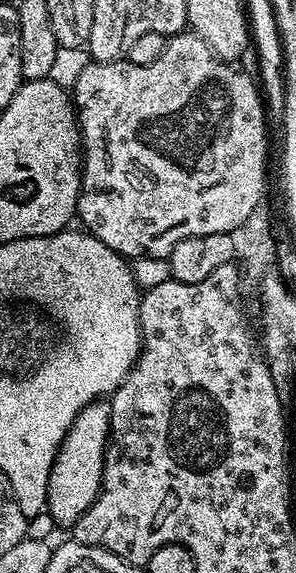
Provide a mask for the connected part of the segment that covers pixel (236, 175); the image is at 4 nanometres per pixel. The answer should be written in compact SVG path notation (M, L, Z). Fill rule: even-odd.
M185 30L169 39L164 45L162 54L154 58L149 64L132 64L127 58L113 60L107 64L101 60L89 62L86 70L78 77L74 89L74 107L76 119L80 126L82 141L82 171L80 173L80 197L76 203L78 220L81 220L88 235L98 238L110 250L119 256L135 262L140 259L162 259L169 256L182 238L201 236L202 234L222 234L232 232L241 227L244 220L250 217L250 212L265 199L264 171L268 168L268 135L269 129L265 125L265 101L262 99L261 89L257 81L247 76L242 69L233 67L219 56L213 54L206 41L191 30ZM229 96L232 101L228 104L228 128L232 131L232 140L228 136L212 137L212 127L216 124L216 115L223 110L224 100Z

